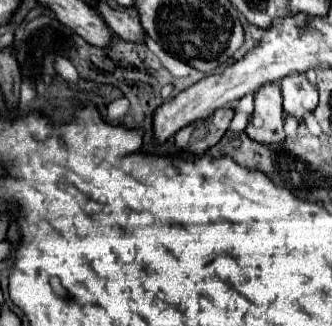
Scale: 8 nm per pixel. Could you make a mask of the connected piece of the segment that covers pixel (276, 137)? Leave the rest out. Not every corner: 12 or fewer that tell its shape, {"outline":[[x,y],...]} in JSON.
{"outline":[[281,89],[255,91],[245,133],[261,143],[285,139]]}

